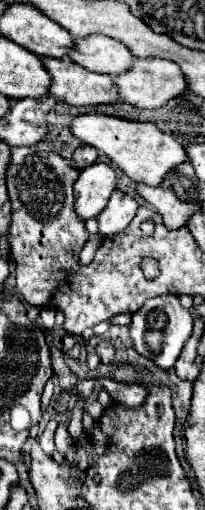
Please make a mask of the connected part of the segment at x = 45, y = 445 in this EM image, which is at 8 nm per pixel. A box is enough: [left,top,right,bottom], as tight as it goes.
[38,421,56,455]

